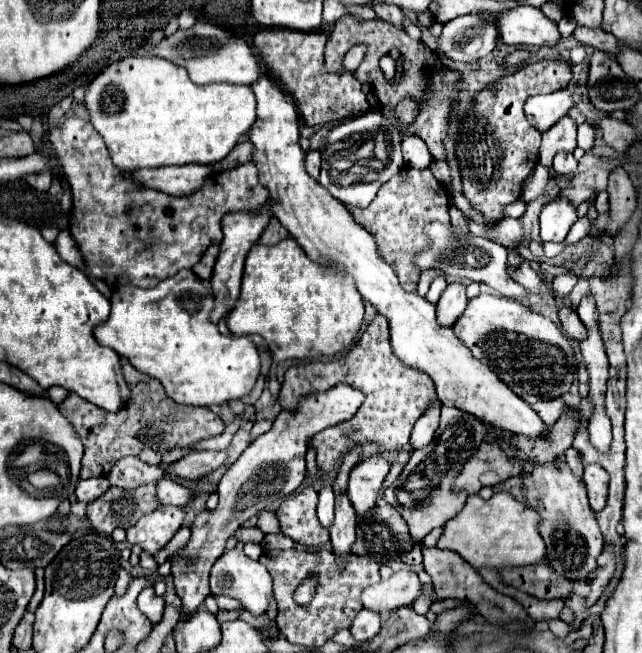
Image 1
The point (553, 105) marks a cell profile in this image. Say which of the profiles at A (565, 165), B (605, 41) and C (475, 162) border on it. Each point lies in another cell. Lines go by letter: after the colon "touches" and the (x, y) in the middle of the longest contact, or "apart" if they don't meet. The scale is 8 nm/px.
A: apart
B: apart
C: touches (536, 95)

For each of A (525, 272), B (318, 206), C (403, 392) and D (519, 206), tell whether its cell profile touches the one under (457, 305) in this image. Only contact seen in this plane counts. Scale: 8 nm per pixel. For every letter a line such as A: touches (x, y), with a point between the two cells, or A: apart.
A: apart
B: touches (438, 321)
C: apart
D: apart

